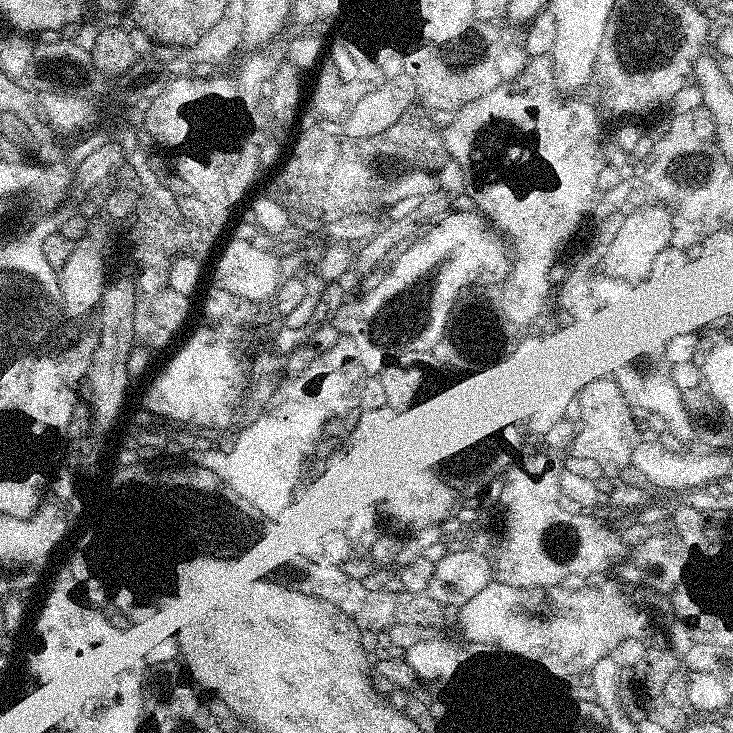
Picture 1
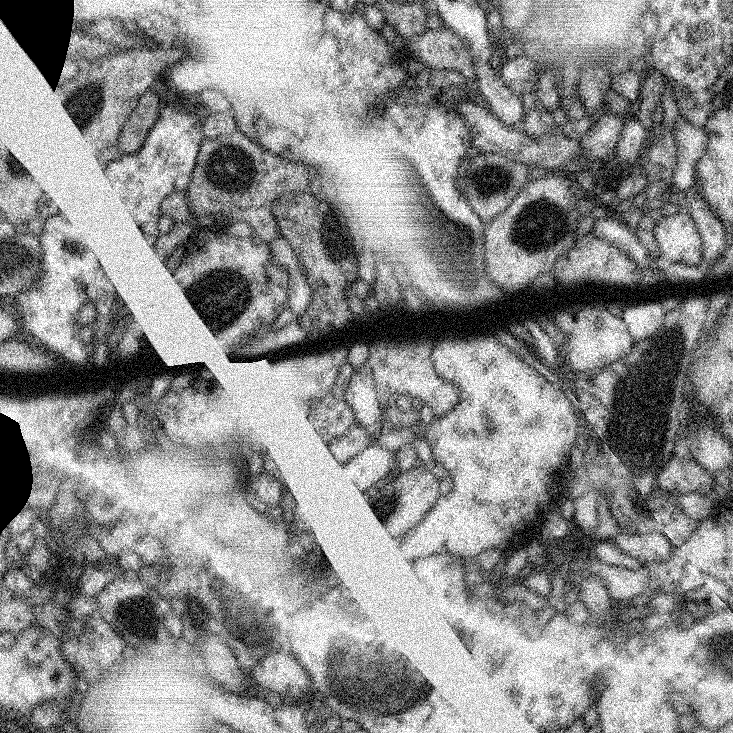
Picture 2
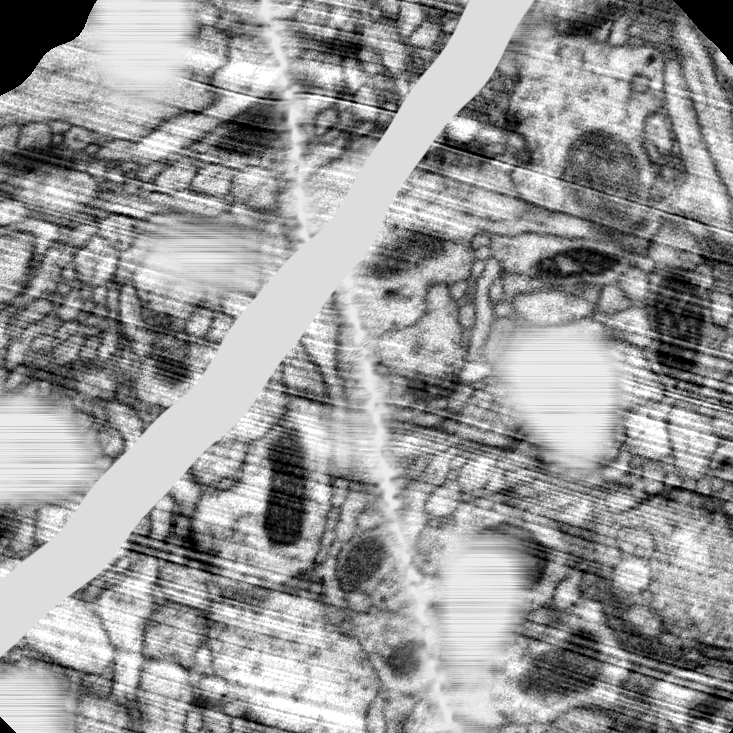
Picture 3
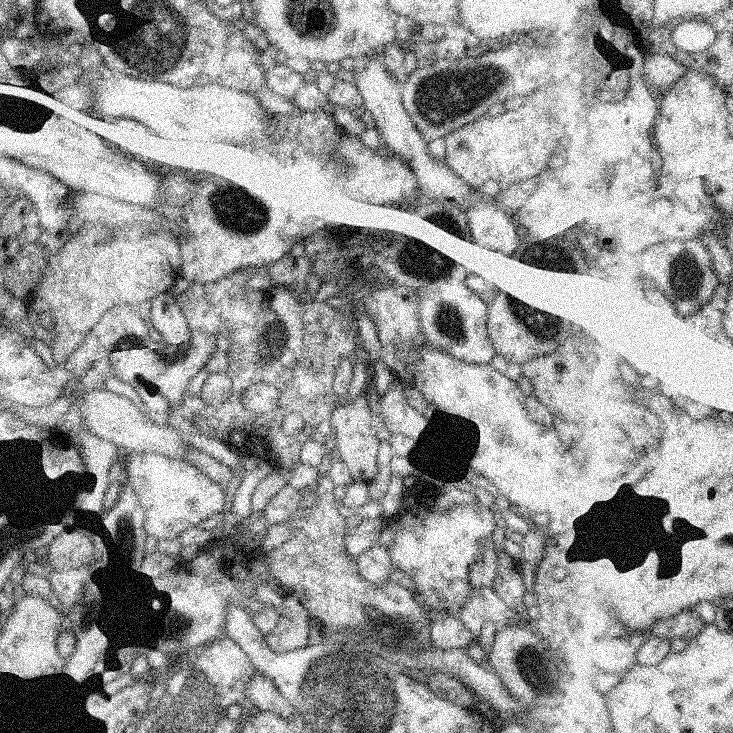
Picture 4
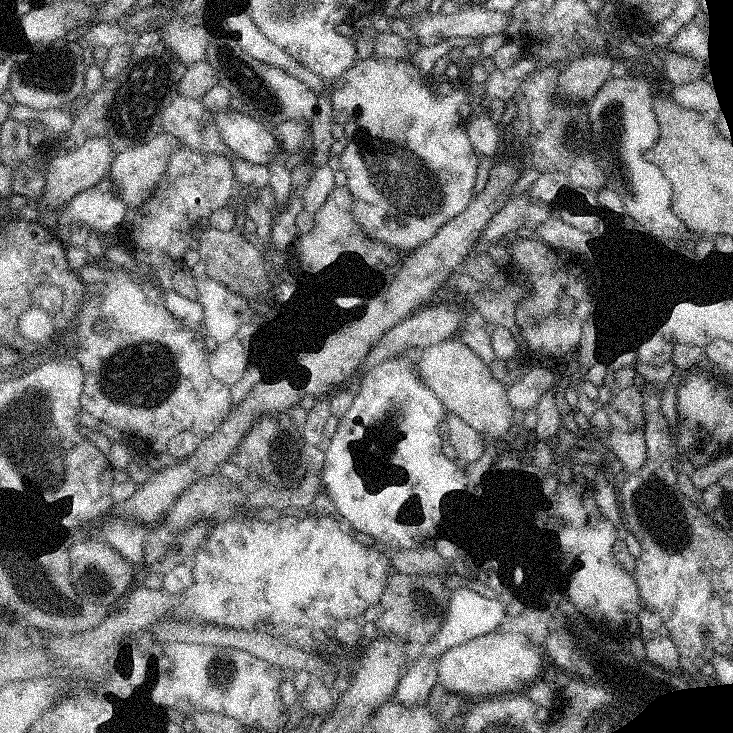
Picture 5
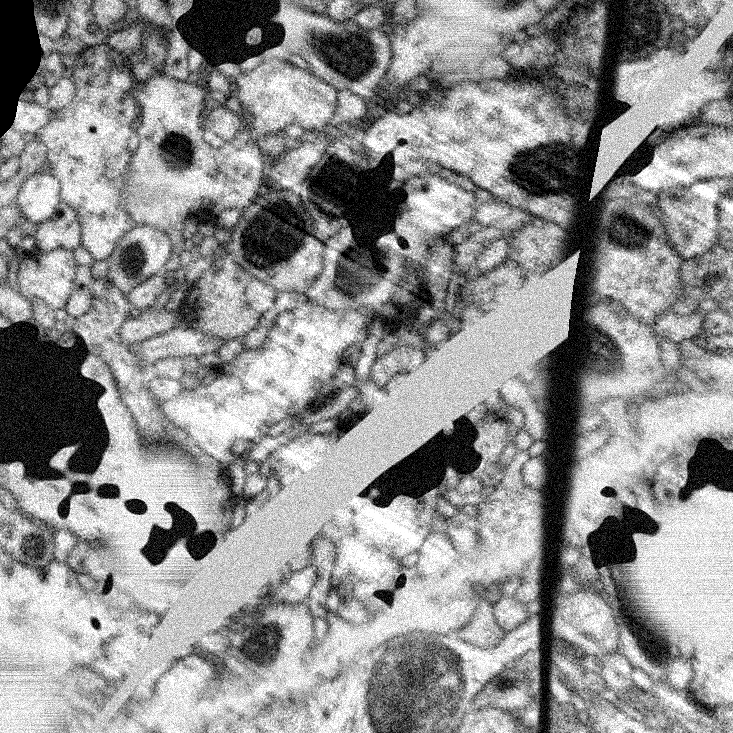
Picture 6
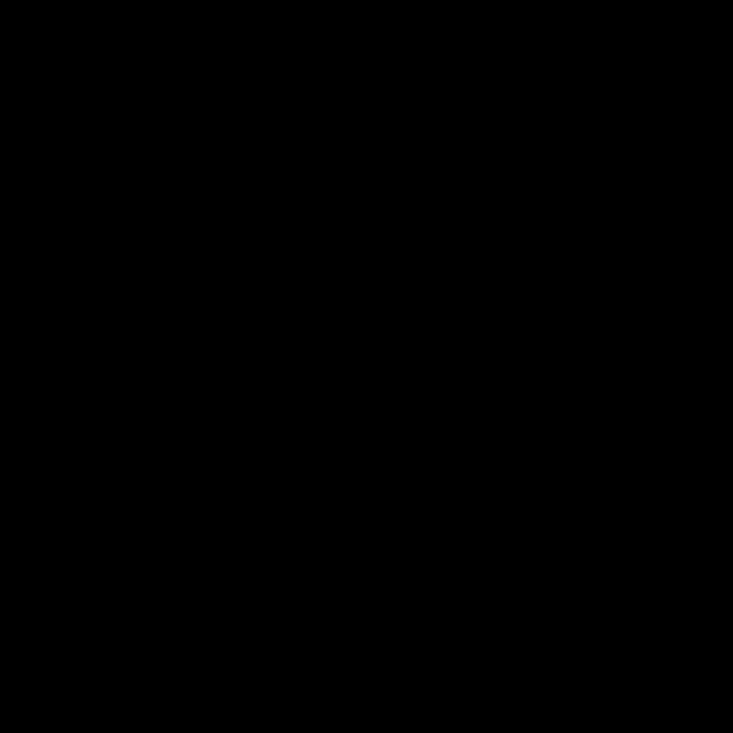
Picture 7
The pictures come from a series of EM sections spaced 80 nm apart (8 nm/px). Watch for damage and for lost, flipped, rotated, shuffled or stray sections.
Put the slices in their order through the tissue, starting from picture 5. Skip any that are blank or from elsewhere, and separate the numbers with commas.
5, 3, 2, 1, 6, 4

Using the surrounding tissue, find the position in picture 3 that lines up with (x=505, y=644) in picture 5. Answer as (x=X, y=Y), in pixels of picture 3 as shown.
(x=72, y=611)

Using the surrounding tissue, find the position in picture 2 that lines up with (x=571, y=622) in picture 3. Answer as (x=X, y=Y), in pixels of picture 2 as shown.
(x=87, y=337)

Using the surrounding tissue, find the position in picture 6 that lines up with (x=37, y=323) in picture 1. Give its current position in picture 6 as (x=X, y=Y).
(x=412, y=660)

